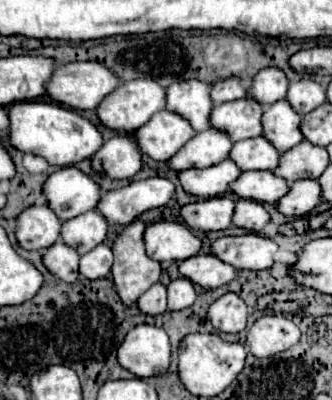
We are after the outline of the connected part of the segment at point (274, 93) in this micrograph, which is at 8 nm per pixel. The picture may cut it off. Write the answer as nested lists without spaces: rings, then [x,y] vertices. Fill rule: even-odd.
[[[263,68],[259,70],[249,86],[249,94],[263,106],[283,100],[287,94],[287,78],[279,68]]]

